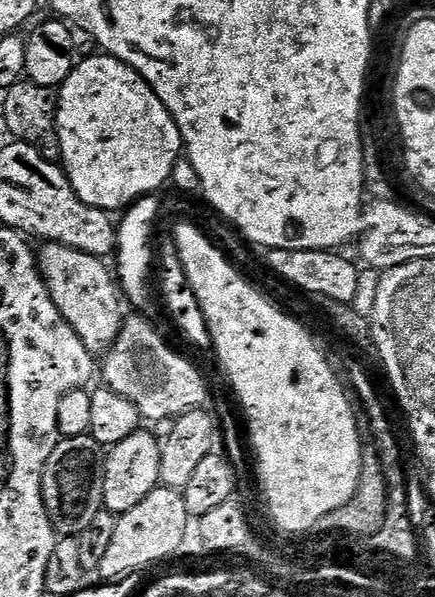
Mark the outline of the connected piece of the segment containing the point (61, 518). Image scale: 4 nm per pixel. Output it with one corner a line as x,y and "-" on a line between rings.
89,433
59,438
42,474
44,509
59,536
79,537
103,509
106,456
107,452

